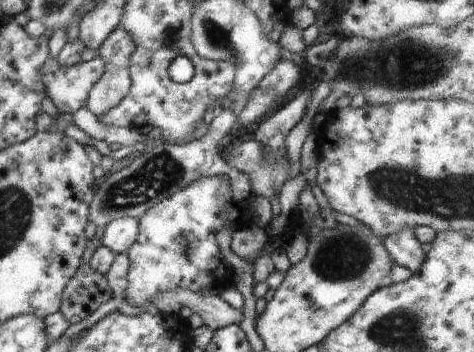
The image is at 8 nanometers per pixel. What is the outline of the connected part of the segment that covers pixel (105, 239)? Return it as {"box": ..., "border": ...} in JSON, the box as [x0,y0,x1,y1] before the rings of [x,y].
{"box":[101,218,139,254],"border":[[[117,218],[105,226],[101,244],[114,254],[126,253],[139,234],[138,220],[135,218]]]}

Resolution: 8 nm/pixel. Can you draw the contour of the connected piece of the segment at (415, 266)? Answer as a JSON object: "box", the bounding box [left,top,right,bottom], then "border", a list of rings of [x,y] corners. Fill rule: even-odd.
{"box":[383,228,425,274],"border":[[[412,228],[398,230],[383,239],[383,244],[392,256],[393,262],[408,268],[414,274],[420,270],[425,261],[422,246],[413,232]]]}

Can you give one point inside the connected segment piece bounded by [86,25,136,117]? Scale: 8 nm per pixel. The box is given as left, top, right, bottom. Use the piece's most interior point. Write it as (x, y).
(114, 84)

